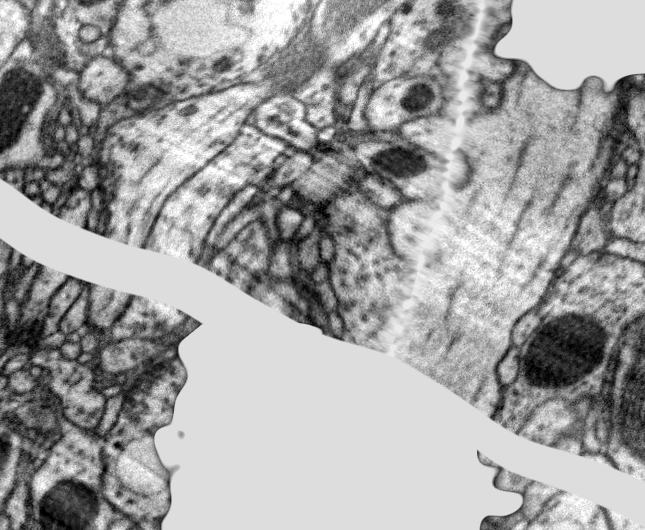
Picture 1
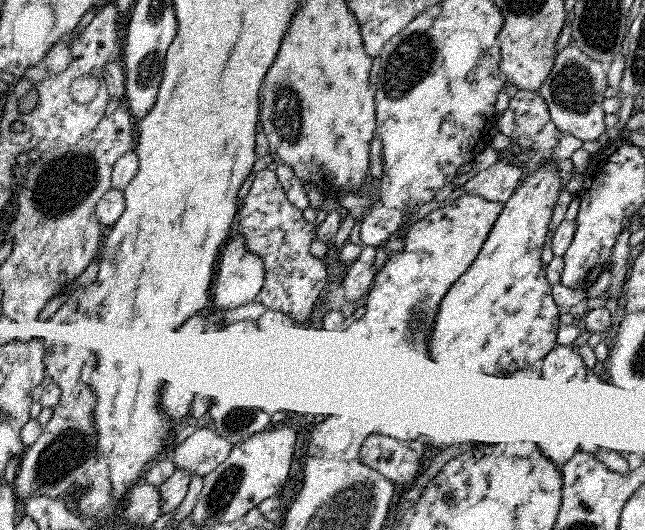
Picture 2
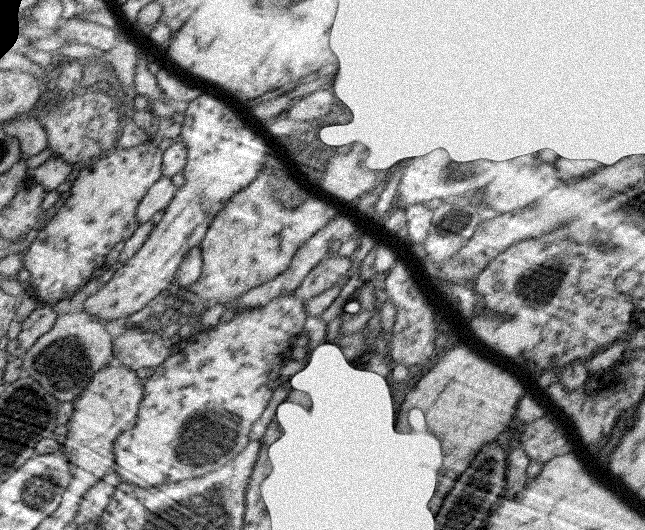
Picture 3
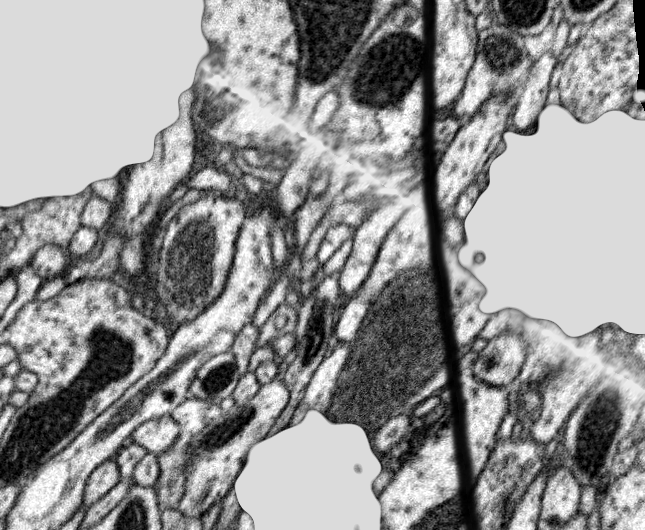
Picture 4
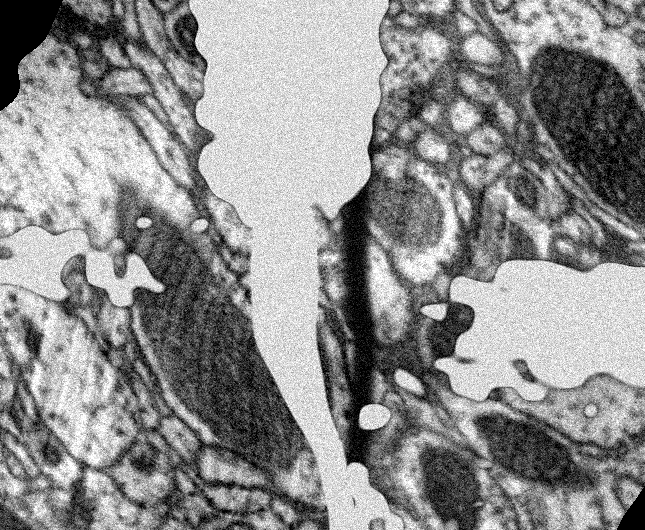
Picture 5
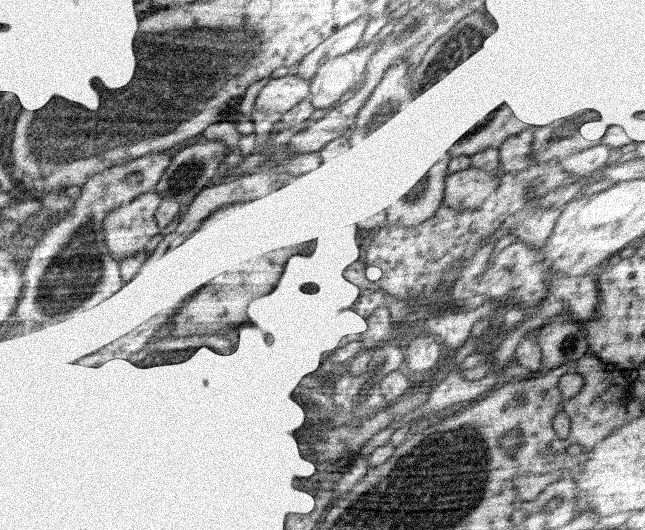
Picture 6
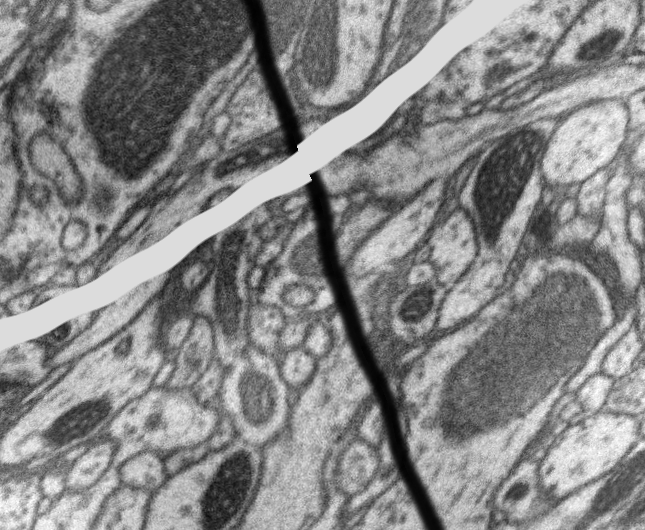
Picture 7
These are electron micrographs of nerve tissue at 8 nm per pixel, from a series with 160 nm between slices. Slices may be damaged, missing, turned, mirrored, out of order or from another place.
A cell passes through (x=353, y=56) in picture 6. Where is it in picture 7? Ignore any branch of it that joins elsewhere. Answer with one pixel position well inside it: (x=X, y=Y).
(x=357, y=467)

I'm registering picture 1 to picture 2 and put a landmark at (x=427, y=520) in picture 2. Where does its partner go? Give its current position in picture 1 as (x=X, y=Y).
(x=249, y=47)

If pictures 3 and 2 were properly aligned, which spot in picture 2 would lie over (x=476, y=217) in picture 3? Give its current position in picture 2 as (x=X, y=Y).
(x=221, y=426)

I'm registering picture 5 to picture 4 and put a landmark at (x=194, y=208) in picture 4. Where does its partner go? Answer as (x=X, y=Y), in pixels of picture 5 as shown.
(x=441, y=230)

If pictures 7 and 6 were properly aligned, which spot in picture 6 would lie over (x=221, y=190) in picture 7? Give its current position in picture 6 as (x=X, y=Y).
(x=376, y=387)

